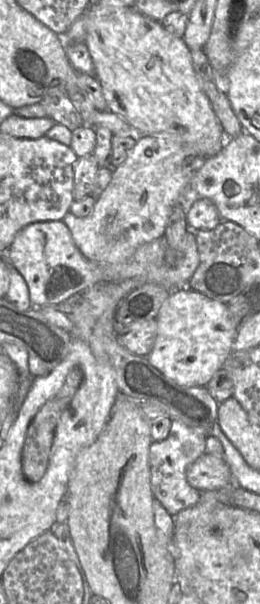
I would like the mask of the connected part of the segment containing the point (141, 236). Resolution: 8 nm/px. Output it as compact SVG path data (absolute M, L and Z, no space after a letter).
M143 136L126 160L113 168L111 181L96 198L92 212L82 218L68 212L62 221L87 259L99 264L123 263L138 247L164 235L174 205L180 204L184 190L206 159L181 142Z

